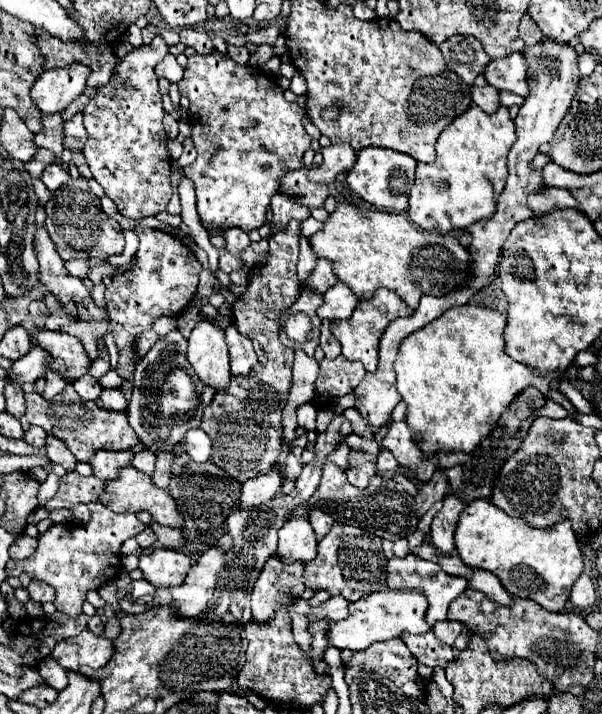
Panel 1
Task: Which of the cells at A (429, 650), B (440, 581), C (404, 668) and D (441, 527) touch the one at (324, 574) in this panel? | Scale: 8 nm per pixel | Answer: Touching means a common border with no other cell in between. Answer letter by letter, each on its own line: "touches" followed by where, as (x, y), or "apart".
A: apart
B: touches (385, 572)
C: apart
D: apart

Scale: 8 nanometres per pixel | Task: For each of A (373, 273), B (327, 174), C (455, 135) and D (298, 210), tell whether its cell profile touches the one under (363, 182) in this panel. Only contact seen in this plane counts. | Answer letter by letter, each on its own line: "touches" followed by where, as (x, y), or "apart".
A: touches (389, 211)
B: touches (354, 164)
C: touches (411, 188)
D: apart

